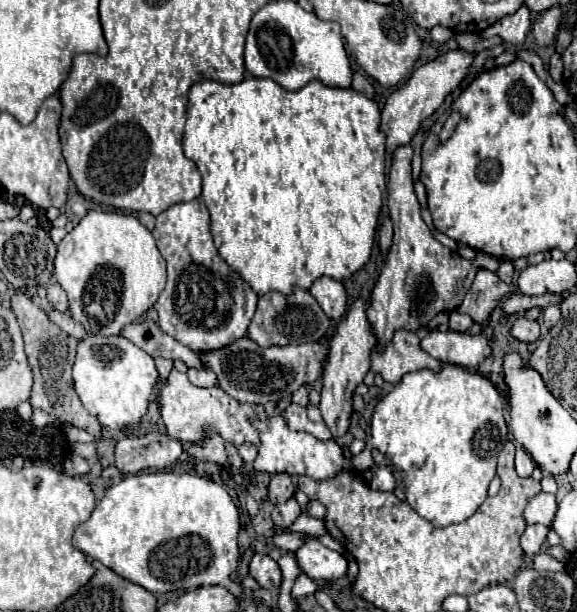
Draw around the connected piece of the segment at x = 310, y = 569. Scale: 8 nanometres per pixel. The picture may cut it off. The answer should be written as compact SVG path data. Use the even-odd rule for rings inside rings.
M307 540L295 556L303 572L313 580L337 580L347 574L347 558L325 548L319 540Z

